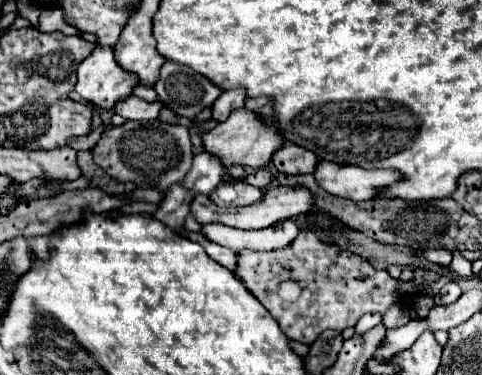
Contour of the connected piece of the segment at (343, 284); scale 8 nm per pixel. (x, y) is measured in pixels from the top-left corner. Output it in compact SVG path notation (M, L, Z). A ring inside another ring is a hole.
M303 229L295 243L285 249L277 251L239 251L237 261L237 277L241 283L265 305L265 309L277 319L281 325L281 331L293 339L301 341L305 345L313 343L317 335L325 329L337 329L343 331L347 327L353 327L361 315L367 311L385 313L393 301L409 303L409 307L415 307L415 303L421 299L419 291L433 281L437 281L437 275L431 271L417 269L415 279L407 281L395 291L395 281L389 277L387 271L375 269L371 263L361 259L359 255L351 255L337 245L319 243L319 235L315 231ZM283 281L297 281L301 285L301 297L295 303L287 303L277 295L277 289Z

